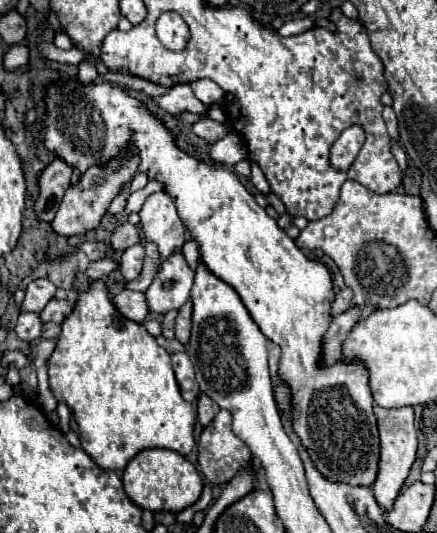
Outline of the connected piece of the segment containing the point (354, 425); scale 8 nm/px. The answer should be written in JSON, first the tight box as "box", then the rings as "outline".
{"box":[44,81,380,487],"outline":[[[70,81],[64,85],[48,87],[46,105],[48,113],[44,117],[44,145],[48,151],[54,151],[58,157],[62,157],[68,165],[76,167],[80,173],[84,173],[90,165],[108,163],[118,153],[128,153],[126,143],[134,141],[134,145],[140,149],[140,171],[150,171],[150,179],[158,179],[164,183],[164,191],[176,201],[178,215],[184,221],[186,229],[192,233],[192,239],[198,243],[206,267],[238,291],[260,331],[270,341],[280,345],[282,357],[278,375],[282,383],[290,389],[292,431],[298,435],[302,447],[308,451],[314,467],[328,481],[372,487],[378,475],[380,439],[376,429],[376,417],[372,411],[374,399],[368,385],[368,369],[362,365],[362,361],[338,359],[334,365],[324,365],[322,361],[322,337],[326,335],[326,329],[334,319],[330,315],[334,289],[326,265],[308,259],[304,251],[294,243],[294,239],[290,239],[286,231],[276,225],[276,219],[272,219],[254,201],[254,197],[234,173],[226,171],[224,167],[212,167],[196,161],[194,157],[180,151],[174,145],[172,133],[138,99],[130,97],[126,89],[106,81],[90,85]]]}

